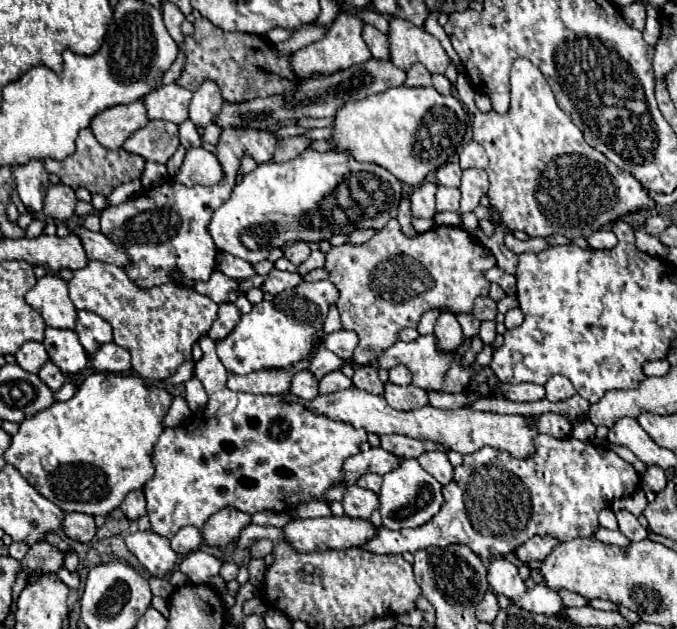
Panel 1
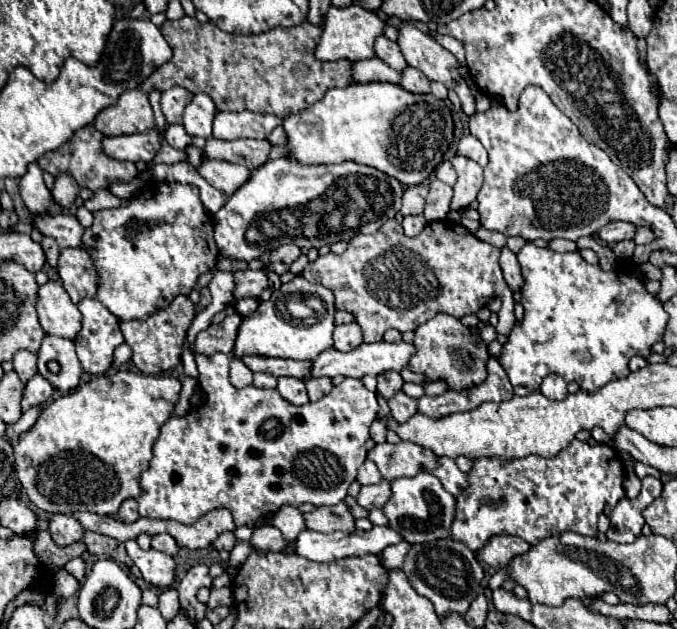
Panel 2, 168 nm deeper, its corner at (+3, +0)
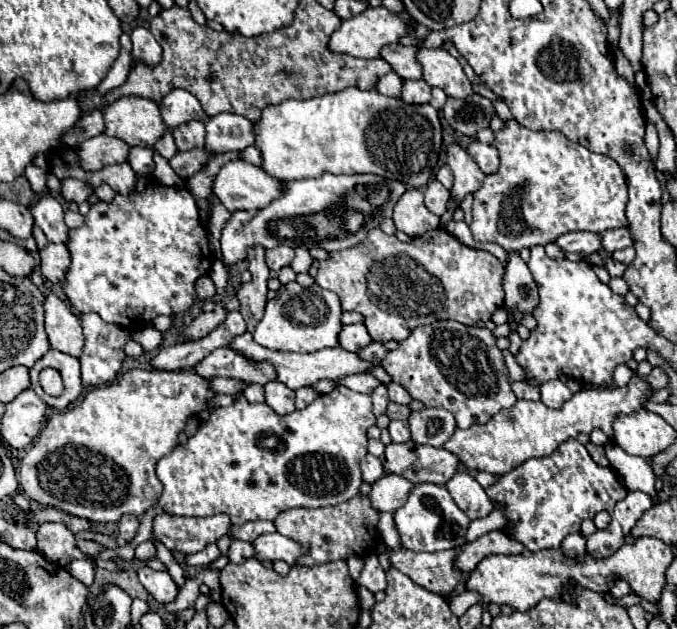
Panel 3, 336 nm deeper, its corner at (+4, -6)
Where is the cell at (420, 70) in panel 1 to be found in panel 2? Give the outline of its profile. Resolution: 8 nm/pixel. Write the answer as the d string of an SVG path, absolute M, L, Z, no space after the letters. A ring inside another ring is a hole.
M407 67L403 73L401 87L411 93L429 93L429 79L415 67Z

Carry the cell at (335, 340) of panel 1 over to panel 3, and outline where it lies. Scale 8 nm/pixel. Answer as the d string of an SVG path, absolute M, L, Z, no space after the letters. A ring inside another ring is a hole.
M356 323L356 325L346 325L342 327L340 335L338 335L338 343L342 349L346 351L360 351L362 347L370 345L372 339L366 331L366 327L362 323Z

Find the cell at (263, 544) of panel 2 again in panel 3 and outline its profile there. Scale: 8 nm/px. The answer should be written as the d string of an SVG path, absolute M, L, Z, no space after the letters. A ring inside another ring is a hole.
M238 539L238 541L234 541L234 543L230 545L228 557L230 557L232 563L244 563L244 561L256 557L256 549L254 549L254 545L252 545L250 541L240 541L240 539Z

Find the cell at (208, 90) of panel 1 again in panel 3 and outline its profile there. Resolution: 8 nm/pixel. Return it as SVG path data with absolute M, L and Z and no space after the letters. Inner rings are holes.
M192 119L176 129L172 129L174 141L178 145L178 151L190 151L190 149L200 149L206 143L206 129L202 119Z

